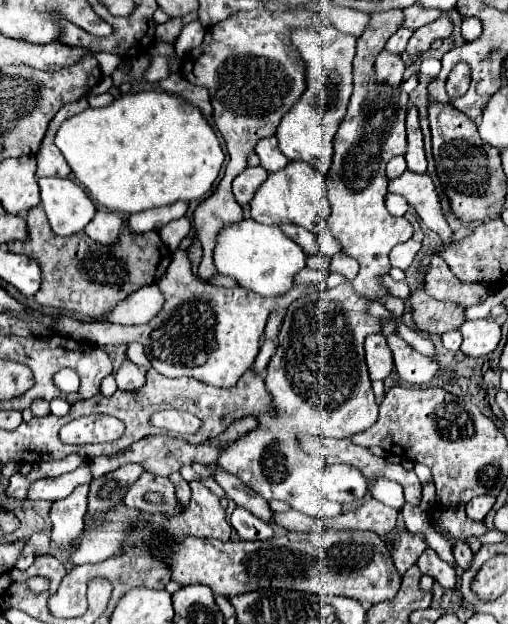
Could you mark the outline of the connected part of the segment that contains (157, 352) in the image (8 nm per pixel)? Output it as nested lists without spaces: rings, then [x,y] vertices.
[[[183,250],[173,252],[173,260],[163,278],[159,278],[157,286],[165,296],[163,310],[143,326],[115,326],[107,322],[79,324],[75,316],[53,314],[59,318],[59,332],[97,346],[129,344],[135,340],[143,344],[145,356],[157,372],[171,378],[191,376],[209,386],[231,388],[237,384],[239,376],[253,366],[269,312],[275,306],[287,308],[287,304],[299,298],[299,294],[305,290],[305,286],[295,286],[295,290],[291,290],[283,302],[271,302],[271,298],[255,298],[255,294],[247,294],[243,288],[209,286],[193,276],[191,264]]]

